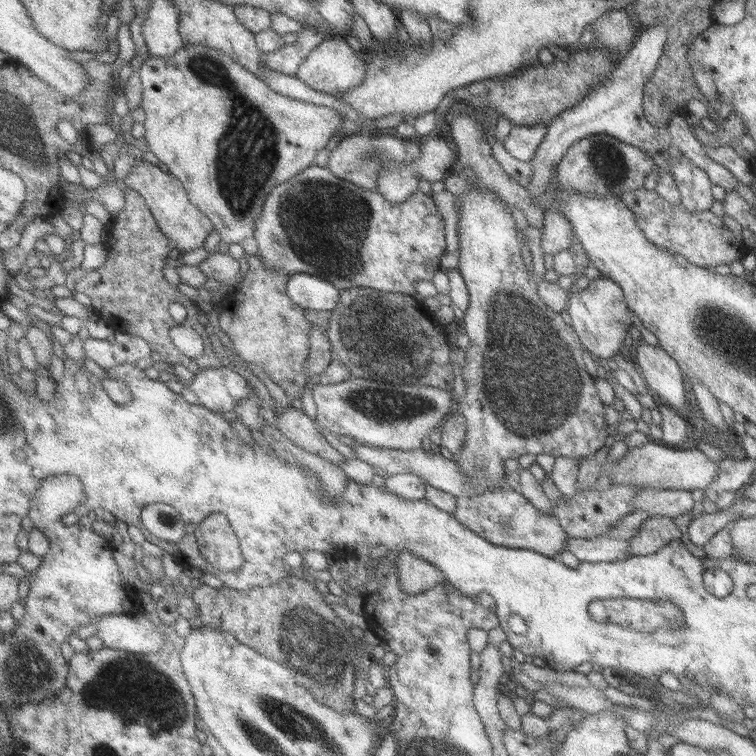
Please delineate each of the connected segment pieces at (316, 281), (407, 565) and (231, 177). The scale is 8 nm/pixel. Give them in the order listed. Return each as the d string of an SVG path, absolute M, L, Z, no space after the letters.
M297 273L290 275L287 292L305 310L332 312L340 304L340 289L317 275Z
M411 551L401 552L395 562L401 589L409 595L423 593L437 585L442 585L445 580L447 581L447 577L441 569Z
M184 44L173 56L168 57L151 57L142 63L139 69L142 78L143 98L141 107L145 112L145 120L143 125L145 128L144 140L147 142L150 151L167 167L167 171L175 176L188 192L189 201L205 214L206 218L211 220L214 230L219 233L223 243L238 244L246 242L256 234L257 222L260 220L261 214L264 212L266 199L272 194L277 186L284 184L291 178L300 175L303 170L309 169L315 165L315 156L319 150L323 150L329 140L343 128L344 115L338 110L328 106L317 106L301 100L293 100L289 96L283 96L279 92L271 89L265 80L259 78L257 74L249 72L245 66L237 64L227 54L207 48L203 44Z

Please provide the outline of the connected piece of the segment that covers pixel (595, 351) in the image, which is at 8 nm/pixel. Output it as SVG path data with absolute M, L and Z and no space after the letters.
M605 277L590 280L581 292L572 292L564 312L569 315L568 325L593 359L606 359L619 354L625 333L632 326L628 309L623 303L621 288Z

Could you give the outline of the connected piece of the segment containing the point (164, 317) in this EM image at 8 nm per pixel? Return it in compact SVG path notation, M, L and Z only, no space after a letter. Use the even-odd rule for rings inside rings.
M127 188L124 191L126 208L111 220L113 237L107 244L109 257L103 266L99 267L83 278L76 281L74 288L84 293L92 302L93 307L107 326L116 330L116 333L133 334L144 338L153 351L159 353L161 362L170 365L181 364L192 373L198 375L209 368L221 368L221 360L217 358L215 350L208 340L209 334L203 324L199 324L199 310L196 302L179 292L177 286L169 284L163 276L165 260L175 257L176 251L171 246L169 238L161 232L156 224L153 212L149 209L143 196L135 190ZM180 303L187 311L186 319L179 323L169 315L169 304ZM183 325L195 328L205 338L205 352L199 359L185 356L170 340L170 330L174 326Z

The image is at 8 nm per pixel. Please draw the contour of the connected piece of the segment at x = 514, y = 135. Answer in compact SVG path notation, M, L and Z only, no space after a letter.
M547 124L535 126L517 126L509 130L509 134L502 140L505 152L521 162L529 162L535 153L537 145L547 132Z

